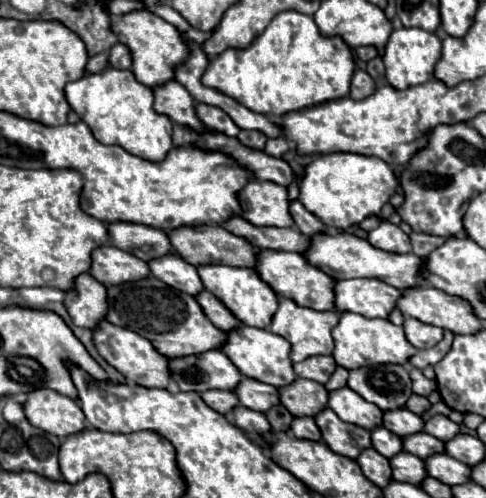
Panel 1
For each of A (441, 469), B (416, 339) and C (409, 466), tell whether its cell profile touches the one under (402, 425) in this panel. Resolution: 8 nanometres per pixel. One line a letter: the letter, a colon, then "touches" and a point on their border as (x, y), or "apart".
A: apart
B: apart
C: apart

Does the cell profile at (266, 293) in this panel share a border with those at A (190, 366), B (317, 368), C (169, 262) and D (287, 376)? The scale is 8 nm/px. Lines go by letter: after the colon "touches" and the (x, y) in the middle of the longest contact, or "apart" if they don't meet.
A: apart
B: apart
C: touches (199, 277)
D: touches (253, 326)

